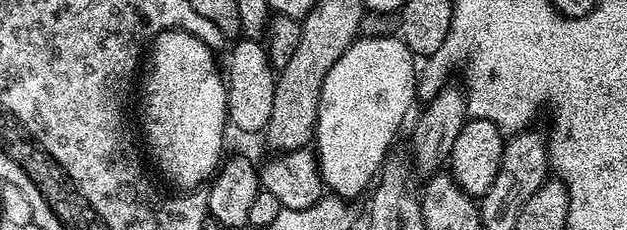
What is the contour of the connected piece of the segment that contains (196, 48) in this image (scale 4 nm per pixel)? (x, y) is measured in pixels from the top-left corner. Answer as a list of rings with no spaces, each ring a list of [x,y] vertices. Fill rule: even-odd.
[[[167,29],[164,33],[159,33],[150,42],[149,53],[151,49],[151,58],[146,58],[145,69],[147,65],[148,73],[143,77],[143,90],[139,93],[139,121],[143,124],[143,137],[147,140],[147,145],[151,148],[151,157],[155,160],[155,165],[159,168],[159,173],[171,185],[176,185],[179,191],[195,191],[200,188],[202,183],[210,182],[213,174],[218,170],[221,164],[223,153],[223,128],[228,128],[227,120],[227,86],[225,84],[224,74],[221,72],[221,65],[215,62],[216,54],[210,49],[204,41],[189,35],[180,29]]]

